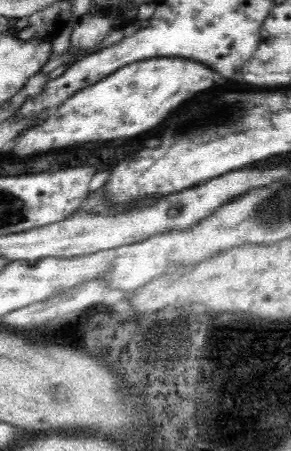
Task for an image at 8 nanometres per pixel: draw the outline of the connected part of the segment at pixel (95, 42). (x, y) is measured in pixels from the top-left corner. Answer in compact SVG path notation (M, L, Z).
M81 16L70 35L68 55L78 61L96 53L104 43L104 38L110 34L110 30L112 24L106 18Z

